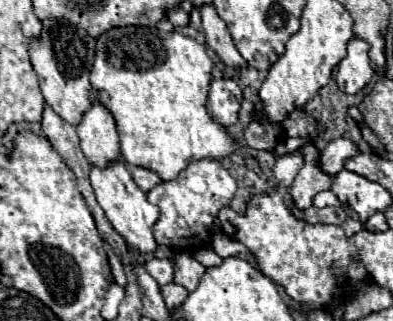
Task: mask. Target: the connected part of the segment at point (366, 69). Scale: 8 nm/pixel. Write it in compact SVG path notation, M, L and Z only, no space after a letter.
M351 38L347 44L347 56L337 66L337 86L345 94L357 94L373 78L375 70L367 56L369 46L359 38Z

